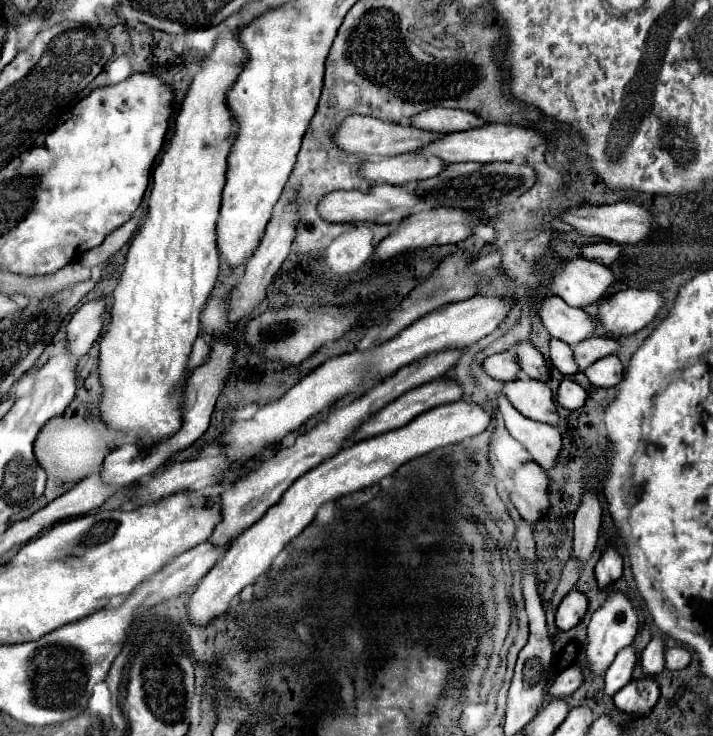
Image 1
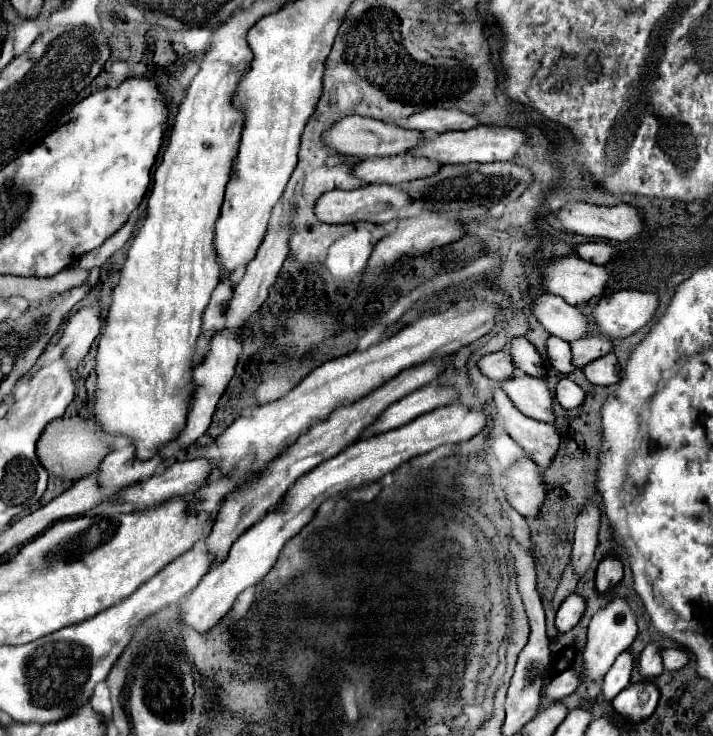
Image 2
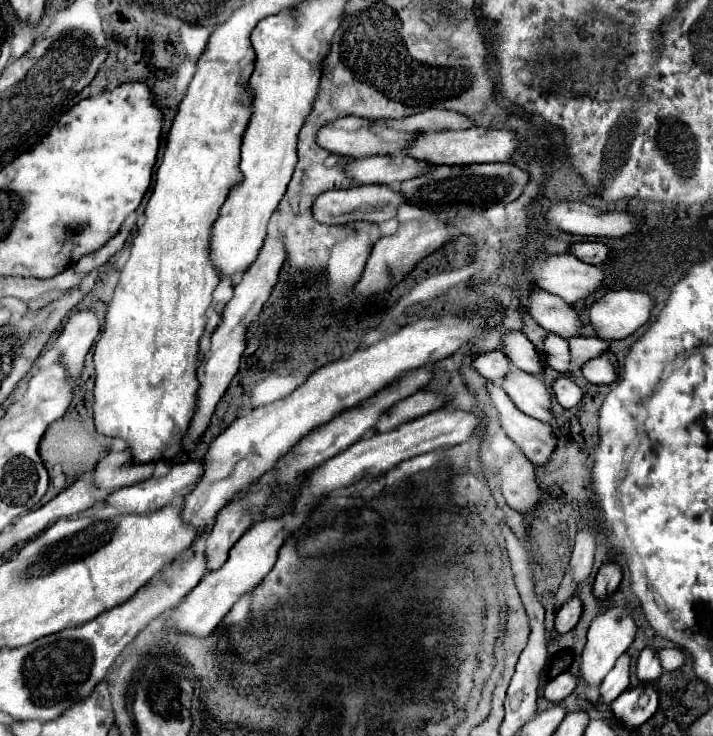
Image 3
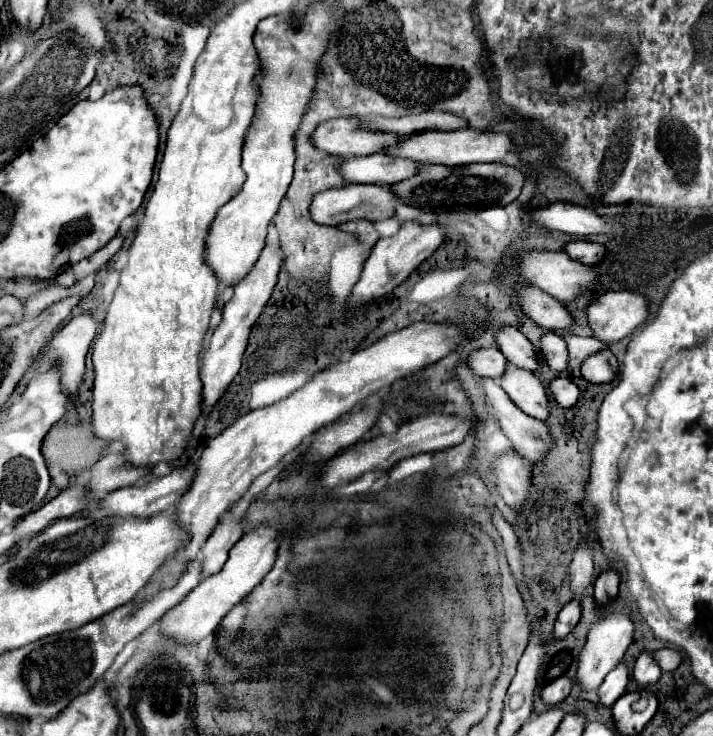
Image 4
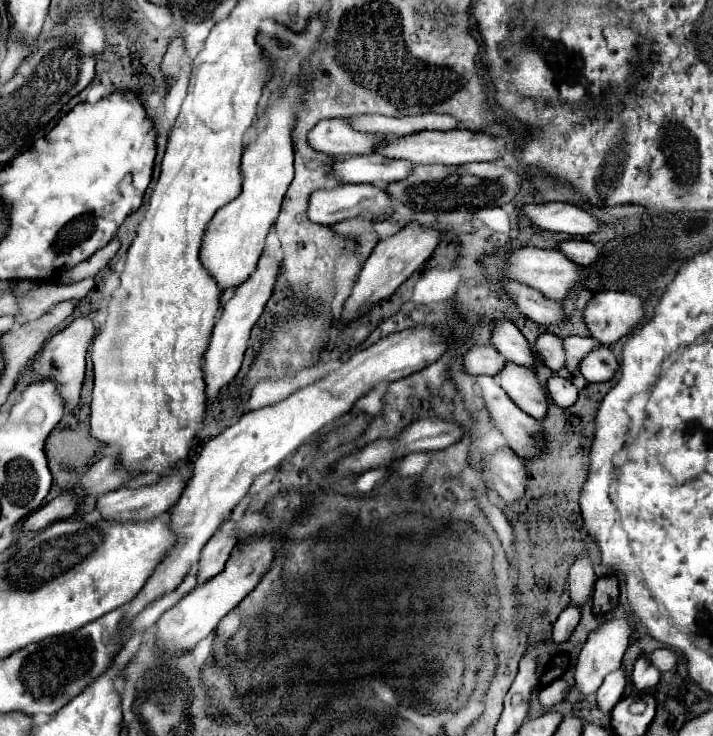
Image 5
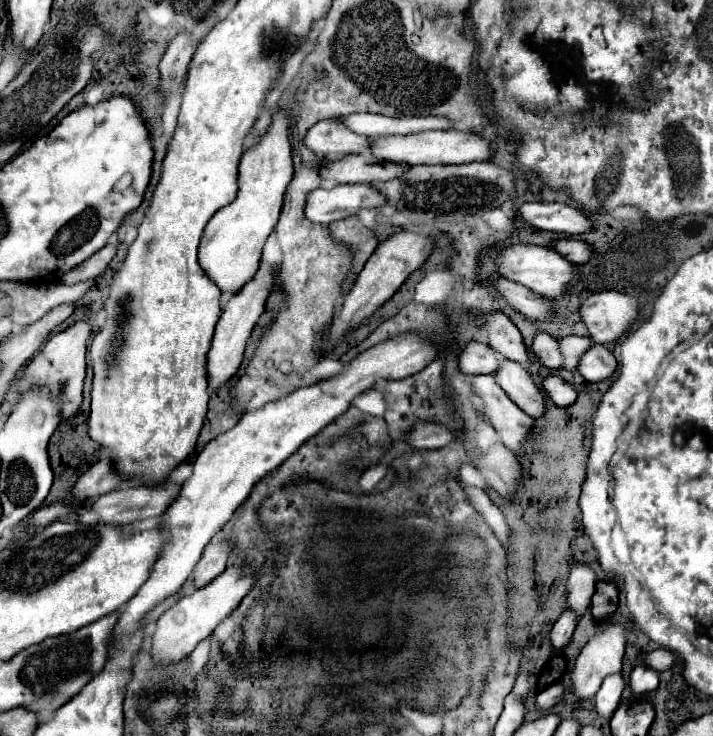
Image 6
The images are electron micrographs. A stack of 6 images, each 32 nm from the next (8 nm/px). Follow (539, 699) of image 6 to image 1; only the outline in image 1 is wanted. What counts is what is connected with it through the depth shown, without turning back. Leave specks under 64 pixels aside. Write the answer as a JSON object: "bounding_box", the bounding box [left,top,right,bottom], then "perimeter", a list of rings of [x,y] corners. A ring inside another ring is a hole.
{"bounding_box":[548,666,584,698],"perimeter":[[[578,666],[566,668],[564,672],[560,672],[556,676],[556,680],[552,682],[548,692],[550,692],[552,698],[566,698],[582,684],[582,680],[584,680],[584,674],[582,674],[582,670]]]}

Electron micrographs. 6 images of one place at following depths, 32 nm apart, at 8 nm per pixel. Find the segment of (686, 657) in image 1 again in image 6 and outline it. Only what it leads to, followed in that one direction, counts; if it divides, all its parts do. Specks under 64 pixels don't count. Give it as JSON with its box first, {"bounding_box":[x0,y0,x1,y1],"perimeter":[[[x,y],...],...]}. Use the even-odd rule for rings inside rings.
{"bounding_box":[644,648,674,672],"perimeter":[[[658,648],[658,650],[652,650],[652,652],[646,654],[644,664],[650,666],[652,670],[662,672],[662,670],[672,668],[672,664],[674,664],[674,656],[672,656],[672,652],[668,652],[668,650],[664,650],[664,648]]]}

